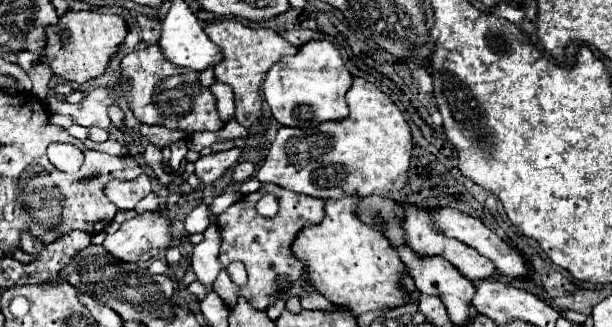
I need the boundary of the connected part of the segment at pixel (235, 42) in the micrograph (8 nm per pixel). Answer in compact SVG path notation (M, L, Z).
M222 20L212 22L206 26L206 34L224 54L224 60L216 66L216 78L228 86L232 86L236 94L236 120L250 132L256 132L256 126L260 126L262 116L262 96L260 86L264 80L264 74L284 56L294 56L298 52L296 46L286 42L282 36L278 36L270 28L250 28L244 26L238 20Z

